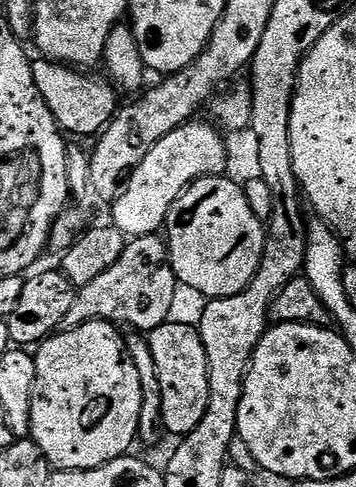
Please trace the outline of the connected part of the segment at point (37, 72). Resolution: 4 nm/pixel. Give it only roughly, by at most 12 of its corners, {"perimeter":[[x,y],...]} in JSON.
{"perimeter":[[41,57],[35,85],[62,132],[96,136],[119,110],[104,78]]}

